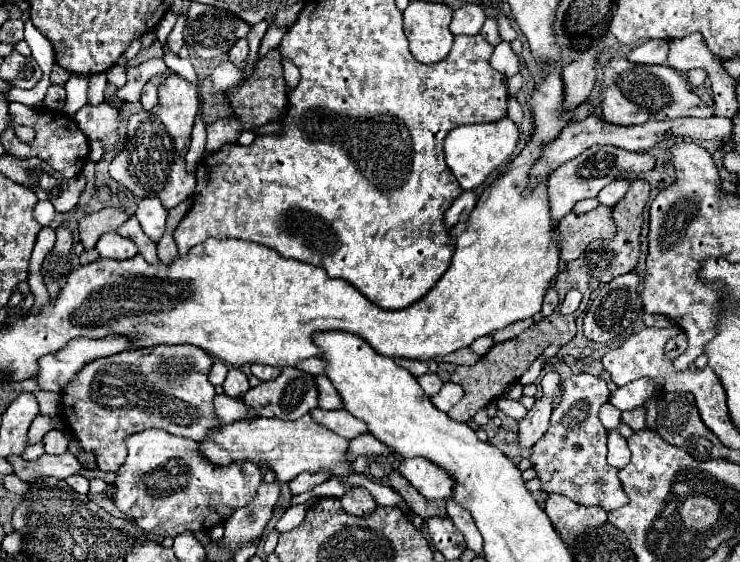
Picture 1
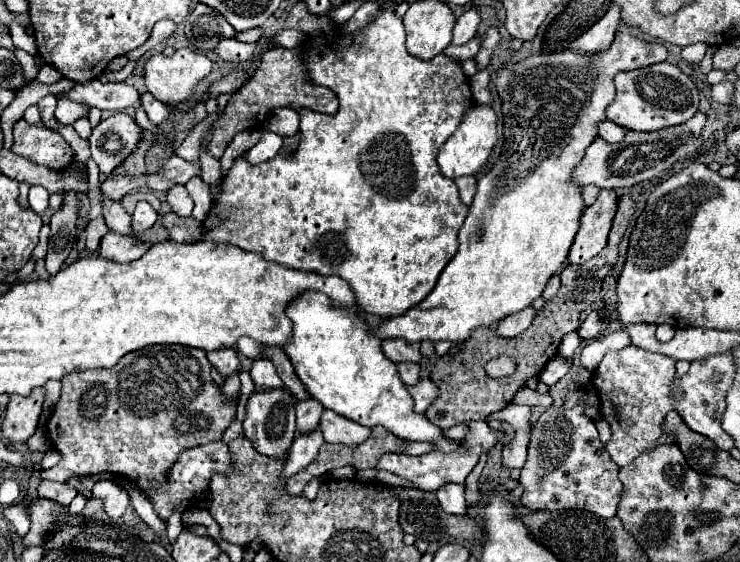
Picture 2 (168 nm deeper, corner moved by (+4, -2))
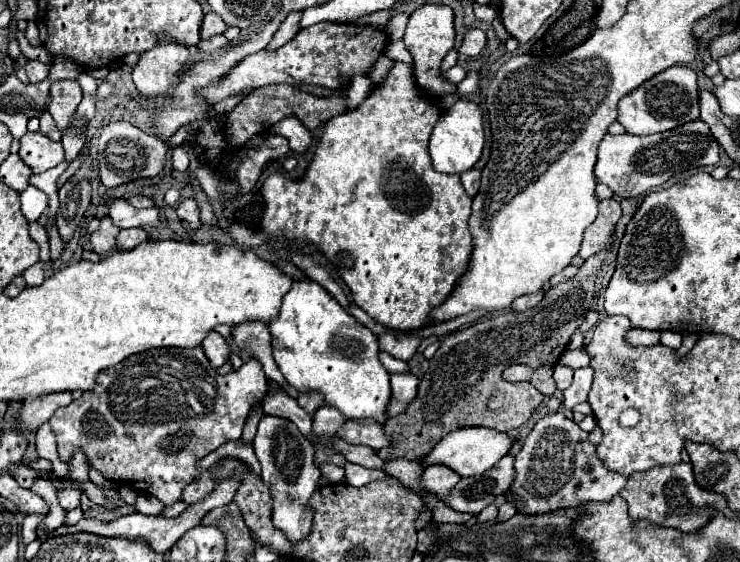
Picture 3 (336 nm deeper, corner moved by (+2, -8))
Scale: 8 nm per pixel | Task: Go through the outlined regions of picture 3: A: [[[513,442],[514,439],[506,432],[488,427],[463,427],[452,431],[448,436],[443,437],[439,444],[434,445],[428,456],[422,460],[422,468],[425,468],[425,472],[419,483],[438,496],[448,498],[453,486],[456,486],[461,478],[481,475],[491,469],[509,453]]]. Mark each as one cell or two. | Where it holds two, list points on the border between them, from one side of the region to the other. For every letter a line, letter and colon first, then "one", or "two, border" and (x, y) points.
A: two, border (425, 468), (430, 464), (443, 463), (447, 464), (462, 477)

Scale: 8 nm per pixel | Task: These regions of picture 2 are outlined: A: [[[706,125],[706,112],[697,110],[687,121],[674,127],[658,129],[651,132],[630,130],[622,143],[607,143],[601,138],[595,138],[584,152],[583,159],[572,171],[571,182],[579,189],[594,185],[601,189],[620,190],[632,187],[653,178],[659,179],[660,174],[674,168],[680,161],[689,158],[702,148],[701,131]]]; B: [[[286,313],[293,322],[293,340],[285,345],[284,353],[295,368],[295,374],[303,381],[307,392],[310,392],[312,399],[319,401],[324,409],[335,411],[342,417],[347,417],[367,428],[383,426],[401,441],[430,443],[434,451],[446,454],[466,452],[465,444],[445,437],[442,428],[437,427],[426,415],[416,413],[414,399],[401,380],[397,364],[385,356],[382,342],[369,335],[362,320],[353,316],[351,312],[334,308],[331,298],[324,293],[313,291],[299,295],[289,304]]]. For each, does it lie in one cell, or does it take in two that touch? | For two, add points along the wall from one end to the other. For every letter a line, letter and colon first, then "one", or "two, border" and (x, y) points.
A: one
B: one

